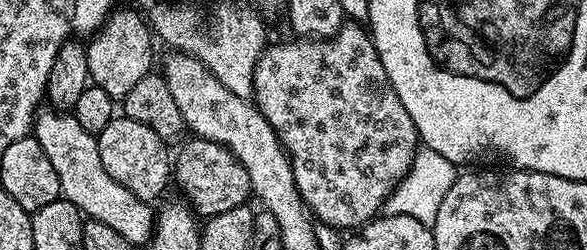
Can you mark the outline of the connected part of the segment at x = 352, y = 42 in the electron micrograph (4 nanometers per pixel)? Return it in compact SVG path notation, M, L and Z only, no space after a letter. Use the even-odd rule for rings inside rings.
M344 22L343 26L326 41L295 42L299 43L272 42L263 50L263 56L257 61L255 72L253 73L253 89L255 90L253 102L265 117L265 121L269 121L269 125L277 133L280 143L283 144L283 149L287 152L291 161L295 184L310 214L316 220L319 218L318 222L320 224L329 227L358 229L363 224L370 223L372 219L380 214L386 199L391 195L391 190L409 173L409 169L415 160L415 155L421 150L419 134L413 125L413 117L409 117L409 113L405 113L405 105L401 105L401 97L397 97L397 93L393 89L393 85L377 57L377 49L373 45L370 34L358 22Z

